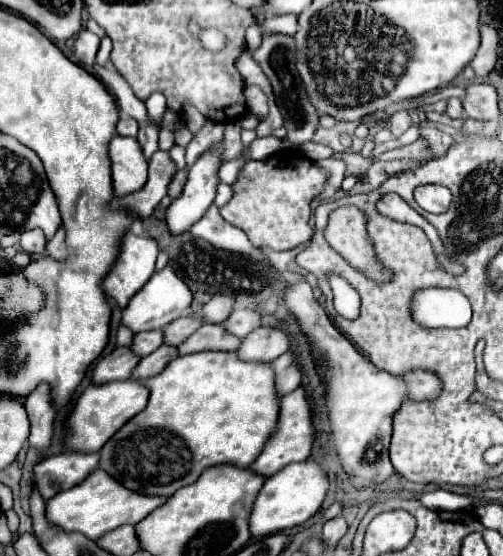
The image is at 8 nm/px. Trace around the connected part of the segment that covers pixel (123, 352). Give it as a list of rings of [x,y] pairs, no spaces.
[[[117,347],[109,355],[105,355],[97,361],[97,365],[93,367],[93,373],[91,373],[91,381],[95,385],[103,385],[103,383],[111,383],[111,381],[129,379],[137,361],[139,361],[139,357],[133,355],[129,347]]]

